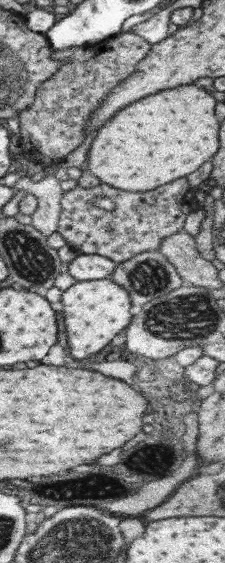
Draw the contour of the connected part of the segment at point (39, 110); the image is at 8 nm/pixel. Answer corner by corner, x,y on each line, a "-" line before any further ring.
120,32
109,39
83,47
68,47
66,50
51,51
53,59
61,61
60,68
40,83
34,91
30,106
19,110
17,123
19,127
22,154
28,162
41,164
43,167
61,165
65,157
76,149
85,138
84,127
91,112
102,99
114,90
137,66
149,51
150,43
133,32

